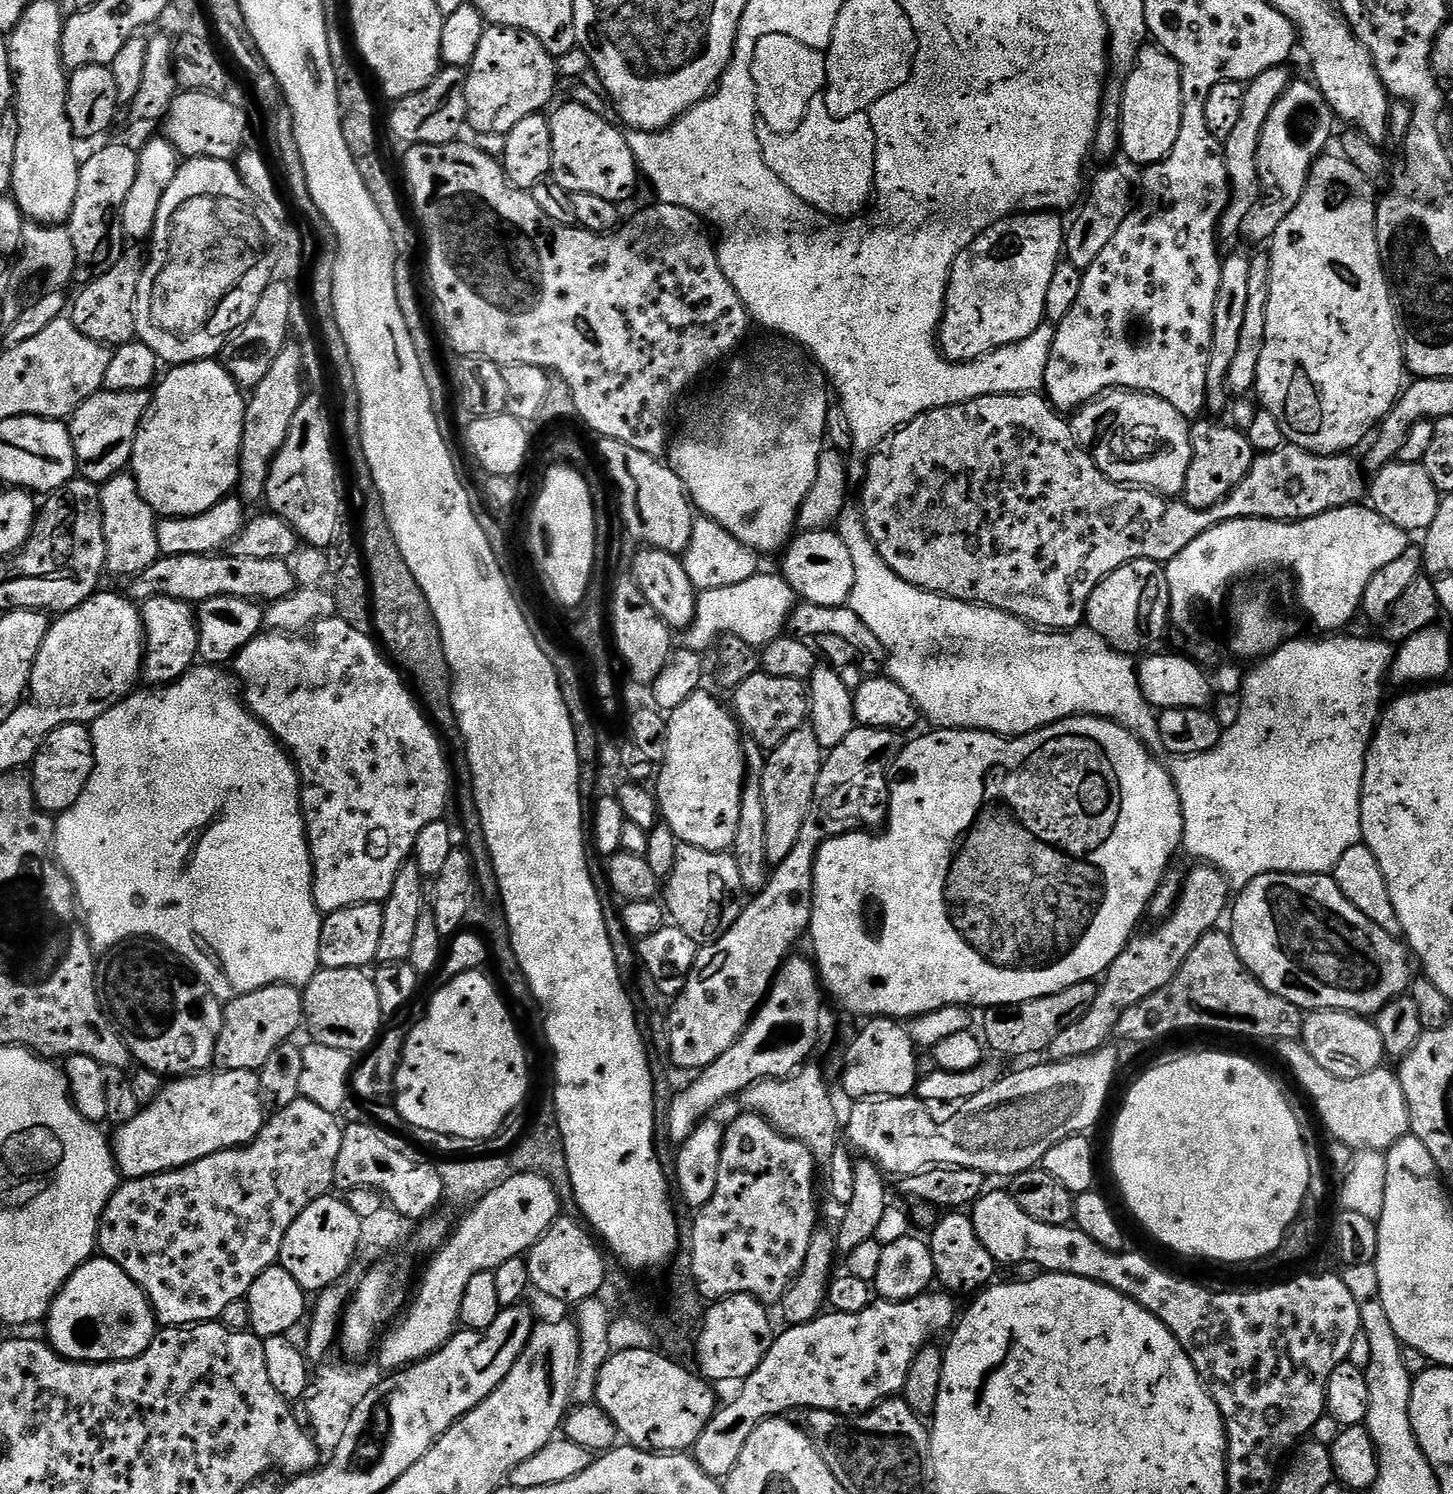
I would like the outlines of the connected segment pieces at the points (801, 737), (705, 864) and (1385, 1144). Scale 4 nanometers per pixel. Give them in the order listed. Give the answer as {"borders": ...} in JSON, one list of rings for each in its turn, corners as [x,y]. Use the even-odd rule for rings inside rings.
{"borders":[[[[805,726],[794,730],[782,746],[767,753],[762,774],[762,810],[766,810],[766,858],[769,865],[775,866],[794,850],[798,834],[802,834],[802,822],[814,798],[814,786],[818,786],[820,766],[825,753],[820,752],[817,729]]],[[[680,843],[674,858],[674,870],[670,870],[662,888],[662,903],[675,927],[690,934],[690,938],[697,942],[718,940],[740,917],[745,896],[746,889],[732,854]]],[[[1281,1040],[1278,1048],[1289,1070],[1304,1087],[1303,1095],[1310,1101],[1319,1123],[1321,1120],[1328,1127],[1334,1139],[1349,1144],[1352,1150],[1384,1152],[1398,1142],[1398,1138],[1409,1135],[1408,1103],[1395,1071],[1387,1072],[1387,1067],[1381,1066],[1358,1078],[1338,1078],[1330,1074],[1330,1070],[1322,1070],[1322,1066],[1318,1066],[1318,1062],[1314,1062],[1311,1054],[1304,1049],[1303,1043]]]]}

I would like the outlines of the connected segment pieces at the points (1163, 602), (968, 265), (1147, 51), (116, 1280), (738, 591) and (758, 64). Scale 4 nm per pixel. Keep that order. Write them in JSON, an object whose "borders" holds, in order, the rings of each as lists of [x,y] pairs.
{"borders":[[[[1135,560],[1134,562],[1130,562],[1126,566],[1122,566],[1118,570],[1114,570],[1103,580],[1100,585],[1094,590],[1094,594],[1090,594],[1090,598],[1088,599],[1088,610],[1086,613],[1086,624],[1087,627],[1091,628],[1092,631],[1096,632],[1100,635],[1104,641],[1111,646],[1111,648],[1116,649],[1118,652],[1123,652],[1125,654],[1137,654],[1136,652],[1143,653],[1145,650],[1143,648],[1148,648],[1151,646],[1155,640],[1160,640],[1164,636],[1164,631],[1167,628],[1170,628],[1170,617],[1172,614],[1172,603],[1170,602],[1170,586],[1168,585],[1168,579],[1166,578],[1166,574],[1164,573],[1165,565],[1161,563],[1159,560]]],[[[1029,212],[1010,216],[1007,220],[1000,220],[997,224],[990,225],[978,238],[974,238],[974,242],[970,242],[970,246],[966,246],[966,250],[958,254],[958,258],[952,264],[952,273],[948,279],[948,289],[944,299],[944,316],[940,320],[938,329],[938,347],[944,359],[953,362],[978,360],[987,352],[997,352],[1000,348],[1022,342],[1022,338],[1030,338],[1030,334],[1034,334],[1034,330],[1038,330],[1038,326],[1045,323],[1046,290],[1050,286],[1050,277],[1054,275],[1057,264],[1061,263],[1066,235],[1065,225],[1063,223],[1060,225],[1058,217],[1059,215],[1051,212]]],[[[1149,42],[1138,54],[1138,58],[1134,62],[1134,70],[1130,70],[1130,74],[1126,78],[1126,86],[1124,87],[1124,97],[1122,98],[1122,106],[1120,107],[1120,143],[1119,147],[1124,148],[1124,152],[1139,166],[1147,166],[1149,164],[1159,164],[1162,160],[1167,160],[1168,156],[1174,150],[1174,142],[1178,142],[1178,130],[1182,126],[1182,82],[1180,81],[1180,67],[1178,62],[1174,62],[1174,58],[1170,58],[1170,54],[1166,54],[1164,49],[1155,43]]],[[[93,1258],[78,1270],[64,1284],[63,1290],[49,1308],[47,1343],[68,1360],[87,1360],[90,1364],[109,1364],[111,1360],[133,1360],[150,1346],[158,1331],[156,1313],[148,1302],[148,1295],[128,1277],[114,1262]]],[[[753,573],[734,586],[701,591],[696,598],[695,621],[685,633],[685,647],[692,652],[707,653],[723,635],[742,638],[753,648],[760,650],[783,635],[788,618],[794,610],[798,597],[781,575]]],[[[764,35],[758,40],[751,74],[757,113],[765,127],[788,135],[801,125],[810,102],[817,99],[825,87],[825,62],[823,51],[804,46],[788,35]]]]}

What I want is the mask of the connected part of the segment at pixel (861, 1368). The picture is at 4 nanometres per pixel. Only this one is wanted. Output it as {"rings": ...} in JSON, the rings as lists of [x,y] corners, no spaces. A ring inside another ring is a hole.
{"rings":[[[929,1290],[923,1296],[913,1300],[881,1300],[877,1299],[866,1310],[858,1314],[842,1314],[825,1311],[808,1324],[794,1324],[785,1327],[784,1333],[773,1339],[766,1358],[742,1382],[744,1388],[740,1396],[736,1396],[728,1405],[717,1407],[712,1421],[702,1430],[694,1449],[694,1459],[706,1474],[717,1478],[726,1478],[738,1466],[738,1458],[742,1458],[742,1446],[746,1446],[746,1438],[754,1434],[754,1430],[763,1420],[783,1417],[792,1414],[795,1408],[803,1410],[826,1410],[840,1412],[843,1416],[854,1416],[862,1412],[870,1412],[878,1404],[889,1398],[896,1398],[903,1393],[906,1386],[906,1374],[910,1374],[910,1366],[916,1353],[925,1347],[926,1341],[932,1342],[939,1332],[947,1333],[957,1323],[957,1301],[943,1290]]]}

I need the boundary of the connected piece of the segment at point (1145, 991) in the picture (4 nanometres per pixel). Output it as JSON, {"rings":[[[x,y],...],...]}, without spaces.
{"rings":[[[1201,863],[1196,867],[1200,868],[1183,877],[1175,910],[1159,921],[1153,932],[1133,938],[1104,971],[1096,989],[1094,1006],[1090,1006],[1090,1010],[1086,1010],[1086,1014],[1082,1014],[1074,1026],[1066,1026],[1066,1030],[1054,1038],[1046,1053],[1049,1061],[1073,1060],[1076,1056],[1099,1052],[1109,1043],[1108,1039],[1113,1039],[1118,1018],[1122,1018],[1122,1014],[1126,1014],[1134,1002],[1142,1002],[1142,998],[1162,990],[1162,986],[1166,986],[1166,982],[1178,974],[1182,962],[1190,958],[1190,950],[1194,950],[1200,939],[1219,925],[1216,923],[1223,916],[1225,919],[1230,908],[1228,879],[1210,864]]]}

